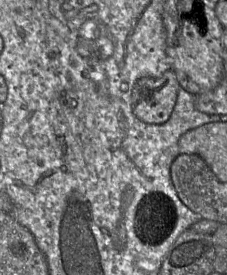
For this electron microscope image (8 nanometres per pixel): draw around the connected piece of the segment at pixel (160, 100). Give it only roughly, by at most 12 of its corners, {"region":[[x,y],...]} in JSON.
{"region":[[173,69],[140,78],[132,111],[145,123],[163,124],[179,89]]}

